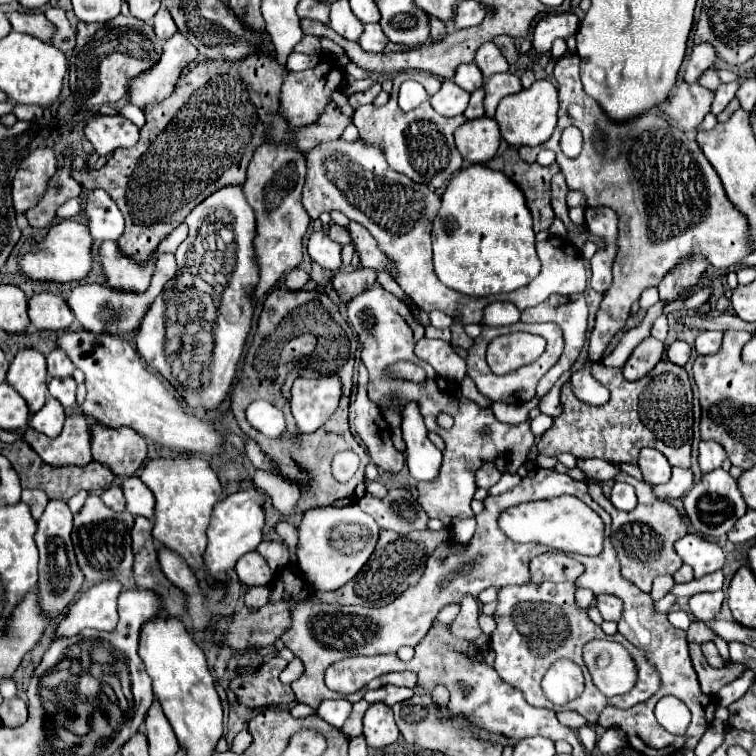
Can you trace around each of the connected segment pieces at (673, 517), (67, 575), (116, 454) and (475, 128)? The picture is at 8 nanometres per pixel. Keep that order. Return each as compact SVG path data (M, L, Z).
M619 473L621 475L621 481L629 483L635 487L637 491L637 497L639 497L639 503L633 511L625 513L625 511L619 511L611 505L609 499L603 497L603 491L597 483L589 483L589 495L593 497L593 501L597 501L613 519L613 525L611 525L611 543L615 545L615 551L617 551L617 557L621 561L621 571L623 571L623 577L625 579L635 579L635 577L645 577L645 591L649 593L651 591L651 585L653 585L653 579L659 577L659 575L671 575L671 569L673 573L683 565L681 557L675 553L675 565L671 567L671 557L673 557L673 545L677 539L681 539L683 535L687 535L687 523L685 519L679 515L679 511L667 503L665 499L657 497L653 487L649 487L645 481L635 481L631 479L629 475L625 473Z
M49 501L45 513L37 521L35 543L39 547L39 607L47 619L57 619L73 601L75 593L81 589L85 577L77 565L73 545L71 545L71 529L73 529L73 515L63 501Z
M93 419L89 421L93 423L93 459L109 467L117 479L135 473L147 455L145 439L127 427L111 429Z
M479 117L463 123L459 131L455 131L455 143L459 153L469 163L487 163L499 149L499 127L495 119Z

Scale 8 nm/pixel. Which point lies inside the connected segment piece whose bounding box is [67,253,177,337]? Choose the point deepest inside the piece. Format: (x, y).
(98, 309)

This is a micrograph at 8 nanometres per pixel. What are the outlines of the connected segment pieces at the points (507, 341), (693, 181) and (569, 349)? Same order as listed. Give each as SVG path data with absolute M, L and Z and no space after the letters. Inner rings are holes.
M499 337L487 347L487 363L495 375L503 375L527 363L533 363L545 351L545 343L533 343L533 341L513 343L513 341L517 339Z
M567 53L557 59L553 75L559 91L559 123L555 133L539 146L519 147L519 155L531 163L541 149L553 149L569 189L583 191L587 205L607 205L619 217L613 283L597 311L595 327L589 337L589 361L571 377L571 391L579 401L603 405L609 401L609 389L591 375L591 365L603 359L603 351L613 335L625 327L629 309L639 299L641 291L655 287L663 275L667 275L669 267L681 263L691 251L703 253L711 265L725 269L755 253L755 249L749 243L751 229L747 217L725 195L715 169L695 143L695 133L685 133L655 113L641 115L621 125L611 123L601 107L583 91L577 53ZM569 125L579 127L585 139L577 159L565 157L559 149L561 131ZM597 131L605 141L607 151L603 153L593 145Z
M575 295L575 297L571 297L571 299L563 301L563 303L553 305L553 307L549 305L549 299L545 299L541 305L521 311L521 321L523 321L523 323L543 323L543 321L553 321L553 323L557 323L557 325L561 327L563 337L565 337L565 349L563 349L561 359L555 363L555 367L551 367L551 371L547 371L547 373L541 377L541 381L539 381L539 385L537 385L537 393L535 393L535 397L541 399L543 395L549 393L549 389L555 385L555 381L561 377L561 373L565 373L565 371L571 369L571 365L577 361L577 357L579 357L579 353L581 353L581 349L583 349L583 345L585 345L585 331L587 331L587 303L585 303L585 297L583 297L583 295Z

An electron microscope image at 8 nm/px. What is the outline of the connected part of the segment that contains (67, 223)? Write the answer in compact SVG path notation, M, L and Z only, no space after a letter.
M65 219L55 223L45 239L41 239L29 253L25 253L19 261L19 271L25 273L33 281L59 281L69 283L83 279L91 269L91 235L85 225Z

